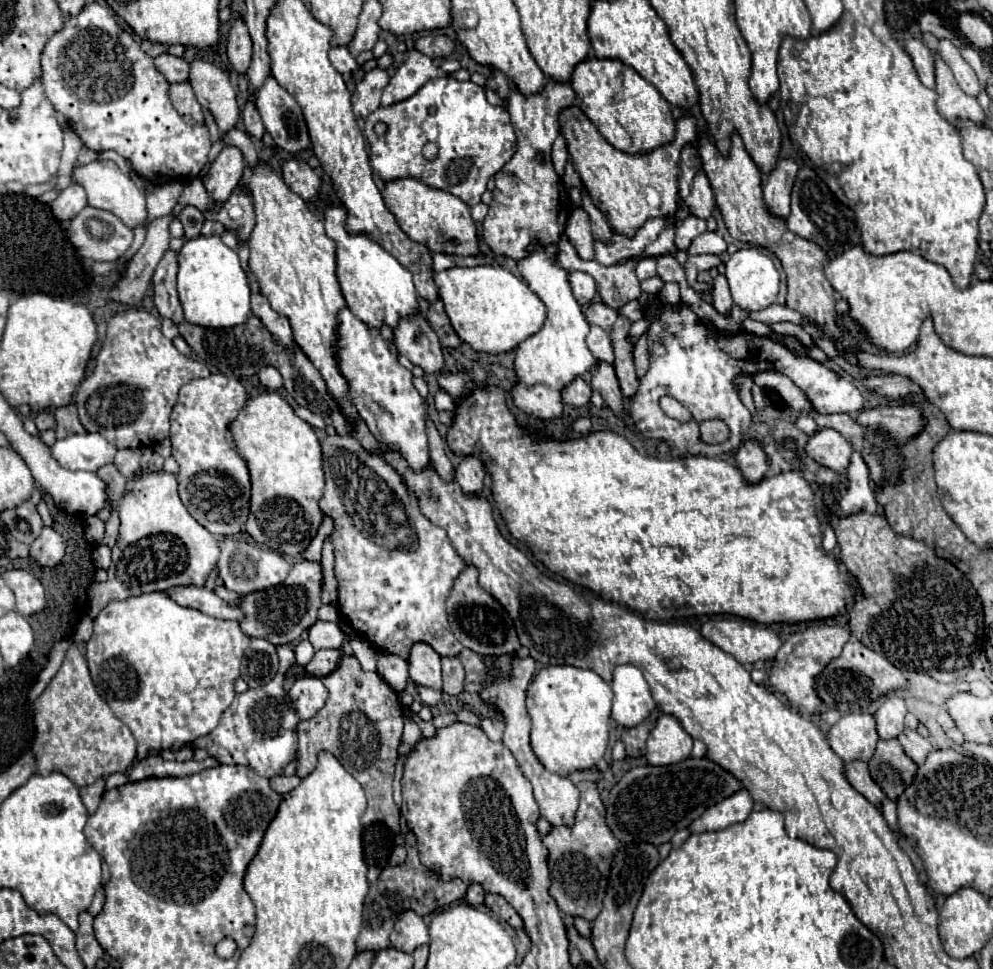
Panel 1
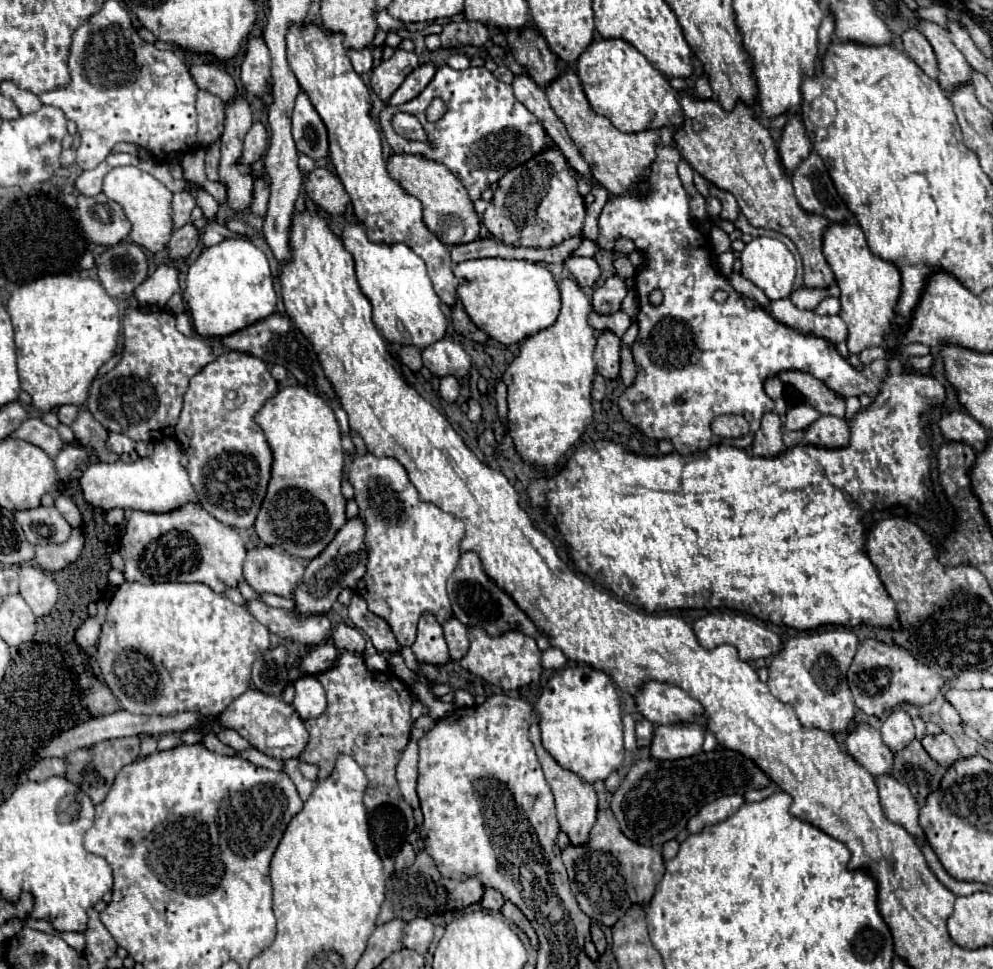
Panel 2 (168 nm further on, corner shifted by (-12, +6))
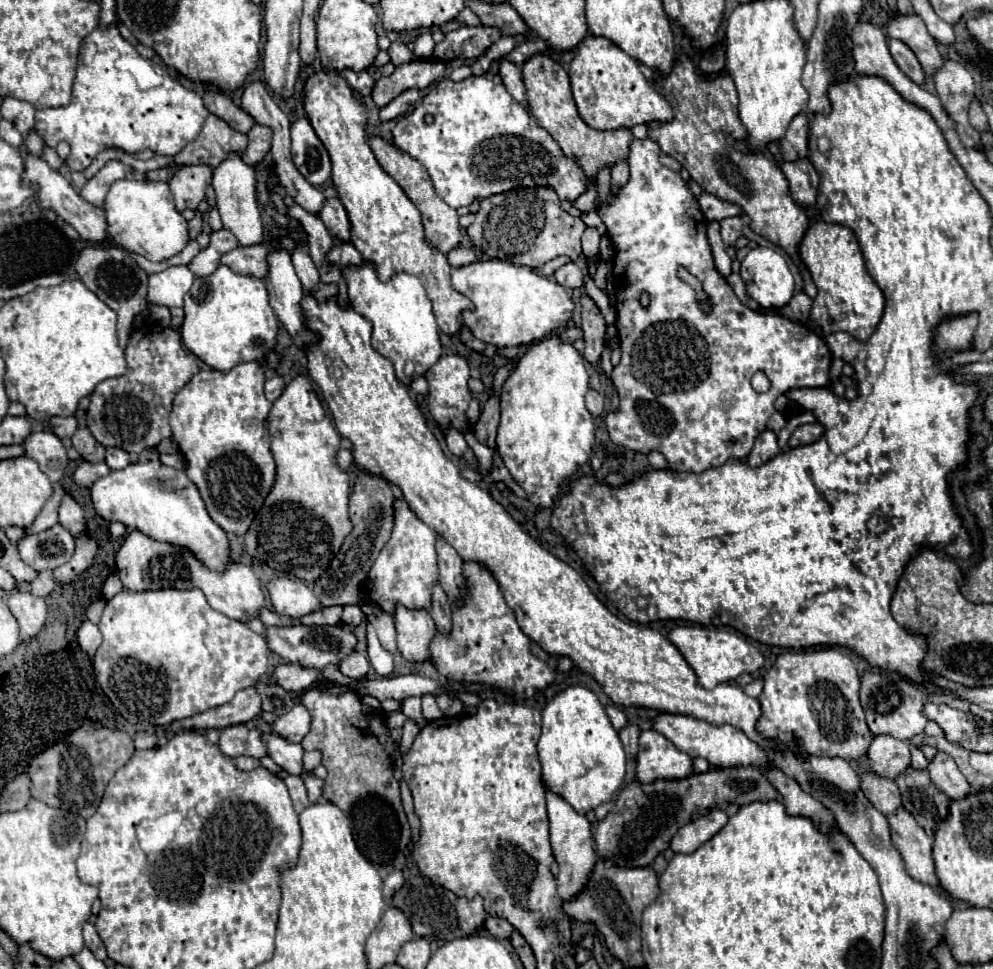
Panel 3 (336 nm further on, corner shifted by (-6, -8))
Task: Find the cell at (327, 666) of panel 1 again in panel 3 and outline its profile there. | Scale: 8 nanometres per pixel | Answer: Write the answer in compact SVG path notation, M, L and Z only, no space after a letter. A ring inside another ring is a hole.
M284 663L284 665L278 665L274 669L274 679L286 691L302 693L308 687L318 683L320 671L318 669L306 669L306 667L300 667L300 665L292 665L292 663Z

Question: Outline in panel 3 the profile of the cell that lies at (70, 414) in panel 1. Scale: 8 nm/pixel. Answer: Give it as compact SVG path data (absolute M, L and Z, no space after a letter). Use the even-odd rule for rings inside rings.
M80 427L72 435L72 445L80 453L80 457L88 463L100 463L104 461L104 447L92 437L92 433L86 427Z

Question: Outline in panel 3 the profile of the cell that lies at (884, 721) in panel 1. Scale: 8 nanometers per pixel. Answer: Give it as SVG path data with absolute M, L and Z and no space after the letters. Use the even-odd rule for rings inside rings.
M876 735L870 749L868 761L870 769L878 775L894 779L900 771L910 765L910 743L890 737L890 735Z

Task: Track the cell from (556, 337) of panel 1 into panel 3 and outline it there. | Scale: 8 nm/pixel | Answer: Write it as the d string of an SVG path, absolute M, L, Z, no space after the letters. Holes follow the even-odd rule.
M550 335L538 343L532 343L528 351L518 359L516 367L508 375L500 393L500 425L496 449L502 455L514 481L526 491L528 501L540 507L550 507L560 491L566 477L578 471L590 459L594 445L594 423L592 415L584 405L588 393L588 371L584 367L584 357L574 349L574 345L564 343L558 335Z

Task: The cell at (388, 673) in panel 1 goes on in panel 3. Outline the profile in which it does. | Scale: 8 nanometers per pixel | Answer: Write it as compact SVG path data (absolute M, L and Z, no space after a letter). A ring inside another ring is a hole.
M346 605L344 613L342 613L342 623L350 625L350 627L358 627L360 623L366 621L364 611L360 609L360 605Z

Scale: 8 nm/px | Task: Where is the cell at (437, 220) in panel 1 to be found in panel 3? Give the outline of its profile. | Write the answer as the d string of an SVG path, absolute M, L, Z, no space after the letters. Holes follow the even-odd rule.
M372 137L370 139L370 147L380 163L380 167L404 189L404 193L408 195L408 199L418 207L418 211L422 213L422 225L424 225L424 233L426 233L426 239L440 251L440 253L448 253L452 249L456 249L462 241L462 227L460 227L460 215L448 207L442 197L434 191L432 187L432 181L430 181L430 175L428 171L416 161L412 159L410 155L398 151L396 147L392 147L390 143L382 141L380 137Z

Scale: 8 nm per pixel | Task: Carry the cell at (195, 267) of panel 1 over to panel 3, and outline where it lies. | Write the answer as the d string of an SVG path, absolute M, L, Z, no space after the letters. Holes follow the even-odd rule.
M220 265L212 275L198 279L184 299L184 323L180 335L184 347L218 371L230 371L242 361L260 361L276 345L278 319L268 303L268 291L258 277L234 273Z

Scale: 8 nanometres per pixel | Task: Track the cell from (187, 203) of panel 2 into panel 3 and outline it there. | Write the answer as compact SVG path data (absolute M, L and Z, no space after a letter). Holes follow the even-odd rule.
M192 165L192 167L182 167L172 175L168 181L172 201L176 211L192 209L196 211L198 203L204 199L204 189L212 179L212 167L206 165Z

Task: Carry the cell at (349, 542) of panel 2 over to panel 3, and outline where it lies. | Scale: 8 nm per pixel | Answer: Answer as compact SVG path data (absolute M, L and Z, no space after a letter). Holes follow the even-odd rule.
M358 471L358 479L354 485L354 495L350 497L350 521L354 525L352 533L344 539L340 551L336 557L330 561L328 569L312 583L312 591L318 597L322 607L330 605L354 605L360 599L360 591L364 587L366 575L378 557L380 549L384 543L390 539L392 533L392 521L394 521L394 511L392 511L392 501L394 495L386 481L368 477L362 471Z

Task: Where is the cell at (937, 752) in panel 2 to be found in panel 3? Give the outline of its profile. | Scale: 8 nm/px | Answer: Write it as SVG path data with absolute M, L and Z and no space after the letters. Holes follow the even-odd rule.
M938 751L936 757L928 763L928 773L932 783L940 787L940 791L944 791L950 799L962 799L964 795L970 793L966 777L960 773L958 765L948 753Z

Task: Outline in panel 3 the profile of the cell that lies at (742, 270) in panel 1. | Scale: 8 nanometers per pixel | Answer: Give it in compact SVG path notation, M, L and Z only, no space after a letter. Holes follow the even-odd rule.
M754 247L740 263L746 293L762 307L780 309L794 293L792 273L780 253L770 247Z

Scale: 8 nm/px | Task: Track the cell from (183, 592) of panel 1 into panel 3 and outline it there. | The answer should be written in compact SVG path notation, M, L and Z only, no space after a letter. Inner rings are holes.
M290 625L290 627L266 627L266 641L268 649L290 663L298 663L302 667L316 667L324 669L328 663L340 663L348 653L356 647L356 637L352 633L342 631L340 627L330 625Z

